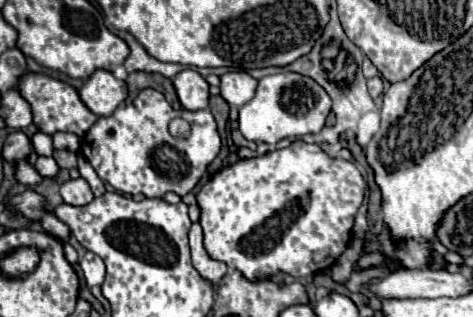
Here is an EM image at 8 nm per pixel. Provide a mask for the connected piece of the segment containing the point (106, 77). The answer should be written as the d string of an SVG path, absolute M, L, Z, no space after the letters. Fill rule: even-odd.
M98 70L94 72L84 86L80 88L82 102L96 116L110 116L124 100L126 100L126 82L116 80L110 72Z

